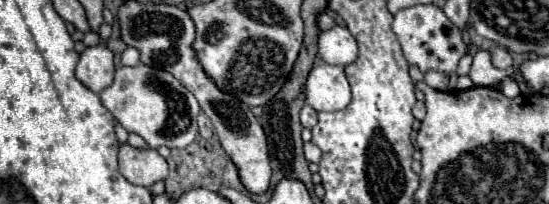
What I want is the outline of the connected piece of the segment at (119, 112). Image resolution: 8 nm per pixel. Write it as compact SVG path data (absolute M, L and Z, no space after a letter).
M141 62L137 66L121 66L115 72L113 84L105 88L99 98L127 132L139 134L151 148L185 148L197 138L197 116L201 108L195 96L165 70Z

